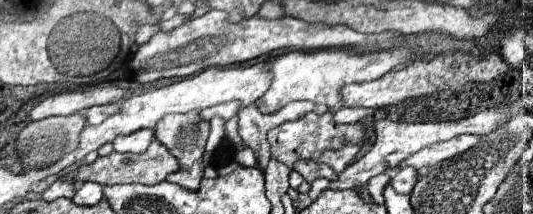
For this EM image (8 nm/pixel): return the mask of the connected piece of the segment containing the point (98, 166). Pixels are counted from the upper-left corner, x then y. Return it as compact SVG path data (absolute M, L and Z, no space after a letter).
M154 140L146 152L142 154L120 154L112 152L104 158L98 158L92 164L82 164L78 170L70 172L66 178L72 180L82 180L82 182L98 182L98 184L128 184L128 182L142 182L142 184L158 184L162 182L170 172L178 172L180 164L178 160L170 154L170 150Z

